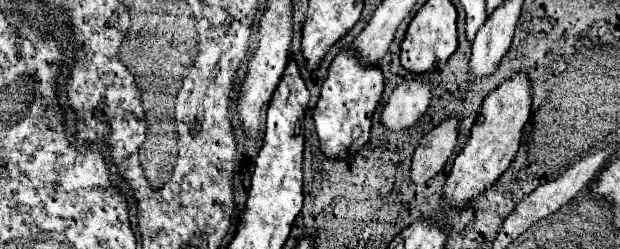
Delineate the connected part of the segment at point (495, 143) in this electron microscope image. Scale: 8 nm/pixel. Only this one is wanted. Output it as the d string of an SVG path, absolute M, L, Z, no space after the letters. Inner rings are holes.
M517 72L513 78L503 80L485 100L479 110L479 116L471 128L471 136L467 146L459 152L453 162L451 174L445 186L445 200L455 206L463 206L463 202L471 200L483 188L489 188L511 164L517 154L523 126L529 120L531 112L531 80L525 72Z

